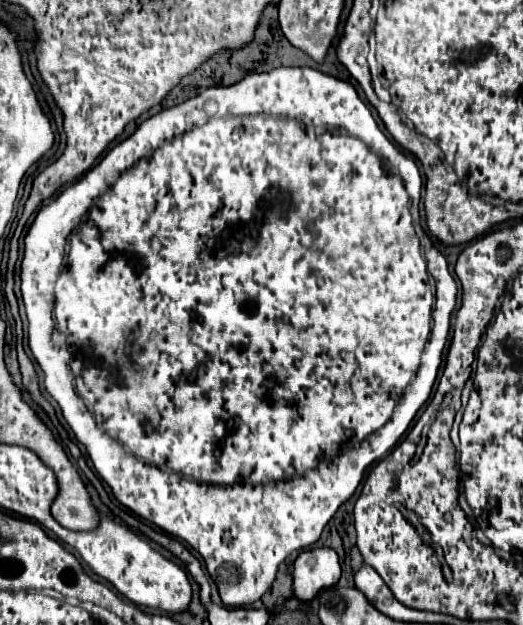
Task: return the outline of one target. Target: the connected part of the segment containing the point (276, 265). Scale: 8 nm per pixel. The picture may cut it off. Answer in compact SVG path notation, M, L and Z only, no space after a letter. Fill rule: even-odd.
M275 68L275 70L271 70L271 72L263 72L263 74L249 74L249 76L245 76L245 78L243 78L243 80L241 80L241 82L237 82L237 84L233 84L233 86L217 86L217 87L216 87L216 86L214 86L214 87L210 87L210 88L208 88L208 89L205 89L205 90L203 90L203 91L202 91L202 92L200 92L200 93L199 93L199 94L197 94L197 95L196 95L196 96L195 96L195 98L191 98L191 100L187 100L187 102L183 102L183 104L179 104L179 106L175 106L175 108L169 108L169 110L163 110L163 112L159 112L159 114L155 114L155 116L151 116L151 118L149 118L149 120L145 120L145 122L143 122L143 124L141 124L141 126L139 126L139 128L137 128L137 132L135 132L135 134L133 134L133 136L129 136L129 138L127 138L127 140L123 140L123 142L121 142L121 144L117 144L117 146L115 146L115 148L113 148L113 150L109 150L109 152L107 152L107 154L105 154L105 156L103 156L103 160L101 160L101 162L99 162L99 164L97 164L97 166L93 166L93 168L91 168L91 170L89 170L89 172L85 172L85 174L83 174L83 176L81 176L81 178L79 178L79 180L77 180L77 182L71 182L71 184L69 184L69 186L67 186L67 188L65 188L65 190L63 190L63 192L61 192L61 194L59 194L59 196L55 196L55 198L53 198L53 200L51 200L51 202L49 202L49 204L43 204L43 206L41 206L41 210L39 210L39 212L37 212L37 216L35 216L35 220L33 220L33 224L31 224L31 226L29 226L29 232L27 232L27 236L25 236L25 254L23 254L23 262L21 262L21 294L23 294L23 304L25 304L25 312L27 312L27 320L29 320L29 348L31 348L31 354L33 354L33 358L35 358L35 360L37 360L37 364L39 364L39 366L41 366L41 370L43 370L43 374L45 374L45 380L43 380L43 384L45 384L45 390L47 390L47 394L49 394L49 396L51 396L51 398L53 398L53 400L55 400L55 402L57 402L57 404L59 404L59 408L61 408L61 412L63 412L63 418L65 418L65 420L67 420L67 424L69 424L69 426L71 426L71 430L73 430L73 434L75 434L75 438L77 438L77 440L79 440L79 442L81 442L81 444L83 444L83 446L85 446L85 448L87 448L87 454L89 454L89 458L91 458L91 462L93 462L93 466L95 466L95 470L97 470L97 472L99 472L99 476L101 476L101 478L103 478L103 480L105 480L105 482L107 482L107 484L109 484L109 486L111 486L111 490L113 490L113 494L115 494L115 498L117 498L117 500L119 500L119 502L121 502L121 504L123 504L123 506L127 506L127 508L129 508L129 510L133 510L133 512L135 512L135 514L139 514L139 516L141 516L141 518L145 518L145 520L149 520L149 522L153 522L153 524L155 524L155 525L156 525L156 526L157 526L157 527L159 527L159 528L160 528L160 529L161 529L161 530L163 530L163 531L164 531L164 532L165 532L165 533L166 533L166 534L169 534L169 535L171 535L171 536L175 536L175 538L179 538L179 540L185 540L185 542L187 542L187 544L189 544L189 546L191 546L191 548L193 548L193 550L197 550L197 552L199 552L199 554L201 554L201 556L203 556L203 560L205 560L205 562L207 562L207 570L209 570L209 574L211 574L211 578L213 578L213 580L215 580L215 584L217 584L217 588L219 588L219 594L221 594L221 600L223 600L223 604L225 604L225 606L233 606L233 608L235 608L235 606L249 606L249 604L253 604L253 602L257 602L257 600L259 600L259 598L261 598L261 596L263 596L263 594L265 594L265 592L267 592L267 588L269 588L269 586L271 586L271 584L273 584L273 580L275 580L275 574L277 574L277 568L279 568L279 564L281 564L281 562L283 562L283 560L285 560L285 558L287 558L287 556L289 556L289 554L291 554L291 552L295 552L295 550L299 550L299 548L301 548L301 550L303 550L303 548L307 548L307 546L311 546L311 544L315 544L315 542L317 542L317 540L319 540L319 536L321 536L321 532L323 532L323 528L325 528L325 526L327 526L327 522L329 522L329 520L331 520L331 518L333 518L333 514L335 514L335 512L337 512L337 508L339 508L339 506L341 506L341 504L343 504L343 502L347 502L347 500L349 500L349 498L351 498L351 496L353 496L353 492L355 492L355 490L357 490L357 486L359 486L359 482L361 482L361 480L363 480L363 474L365 474L365 470L367 470L367 466L369 466L369 464L373 464L373 462L375 462L375 460L381 460L381 458L383 458L383 456L385 456L385 454L389 454L389 450L391 450L391 448L393 448L393 446L395 446L395 444L397 444L397 442L399 442L399 438L401 438L401 436L403 436L403 432L405 432L405 430L407 430L407 428L409 428L409 424L411 424L411 422L412 422L412 420L413 420L413 418L414 418L414 417L415 417L415 414L417 414L417 410L419 410L419 408L421 408L421 406L423 406L423 404L425 404L425 402L427 402L427 398L429 398L429 396L431 396L431 390L433 390L433 384L435 384L435 378L437 378L437 372L439 372L439 366L441 366L441 354L443 354L443 348L445 348L445 344L447 344L447 336L449 336L449 328L451 328L451 314L453 314L453 310L455 310L455 306L457 306L457 282L455 282L455 278L453 278L453 276L451 276L451 274L449 274L449 268L447 268L447 260L445 260L445 256L443 256L443 254L441 254L441 252L439 252L439 250L437 250L437 248L435 248L435 246L433 246L433 242L431 242L431 240L429 240L429 236L427 236L427 234L426 234L426 232L425 232L425 231L424 231L424 230L423 230L423 228L422 228L422 227L421 227L421 225L420 225L420 214L419 214L419 202L420 202L420 198L421 198L421 189L422 189L422 186L423 186L423 178L421 178L421 172L419 172L419 168L417 168L417 164L415 164L415 160L413 160L413 158L411 158L411 156L407 156L407 154L405 154L405 152L401 152L401 150L399 150L399 148L397 148L397 146L395 146L395 144L393 144L393 142L391 142L391 140L389 140L389 138L387 138L387 136L385 136L385 134L383 134L383 132L381 132L381 130L379 130L379 126L377 126L377 122L375 122L375 120L373 120L373 116L371 116L371 110L369 110L369 108L367 108L367 106L365 106L365 102L363 102L363 100L361 100L361 98L359 98L359 94L357 94L357 92L355 92L355 88L353 88L353 86L351 86L351 84L347 84L347 82L343 82L343 80L337 80L337 78L333 78L333 76L329 76L329 74L323 74L323 72L319 72L319 70L313 70L313 68ZM149 148L151 148L151 150L153 150L153 152L151 152L151 154L147 154L147 158L141 158L141 156L143 156L143 154L145 154L145 152L147 152L147 150L149 150ZM369 176L375 176L375 178L377 178L377 180L375 180L375 186L377 186L377 188L373 188L373 181L370 181L370 178L369 178ZM69 234L71 234L71 242L69 242L69 254L67 254L67 258L65 258L65 244L67 244L67 236L69 236ZM429 274L431 274L431 276L433 276L433 278L435 278L435 282L437 282L437 284L435 284L435 288L437 288L437 294L433 294L433 284L431 284L431 276L429 276ZM95 362L101 362L101 370L97 370L97 376L95 376L95 378L83 378L83 370L87 370L87 366L95 366ZM351 440L353 440L353 442L355 442L355 446L345 446L345 444L349 444L349 442L351 442Z

